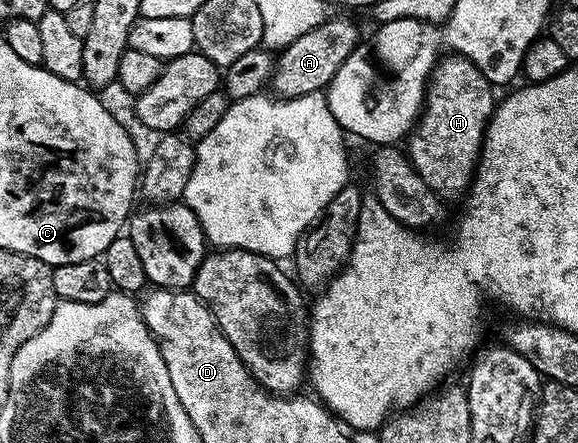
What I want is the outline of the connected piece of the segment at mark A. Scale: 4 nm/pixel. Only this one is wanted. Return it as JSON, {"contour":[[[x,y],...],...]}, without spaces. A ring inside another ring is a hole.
{"contour":[[[330,17],[322,26],[299,36],[299,40],[280,51],[271,79],[272,93],[278,98],[287,99],[324,91],[335,72],[339,72],[343,60],[351,56],[358,44],[357,26],[351,19]]]}

